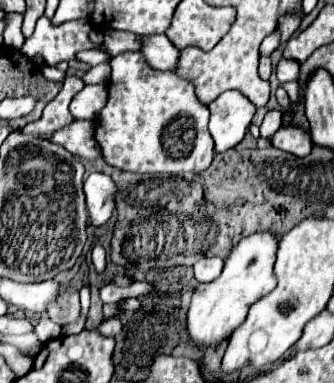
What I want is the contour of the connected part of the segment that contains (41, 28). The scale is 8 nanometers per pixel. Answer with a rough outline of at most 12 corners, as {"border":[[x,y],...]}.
{"border":[[38,19],[21,48],[54,66],[82,50],[98,48],[88,38],[86,19],[54,26]]}

